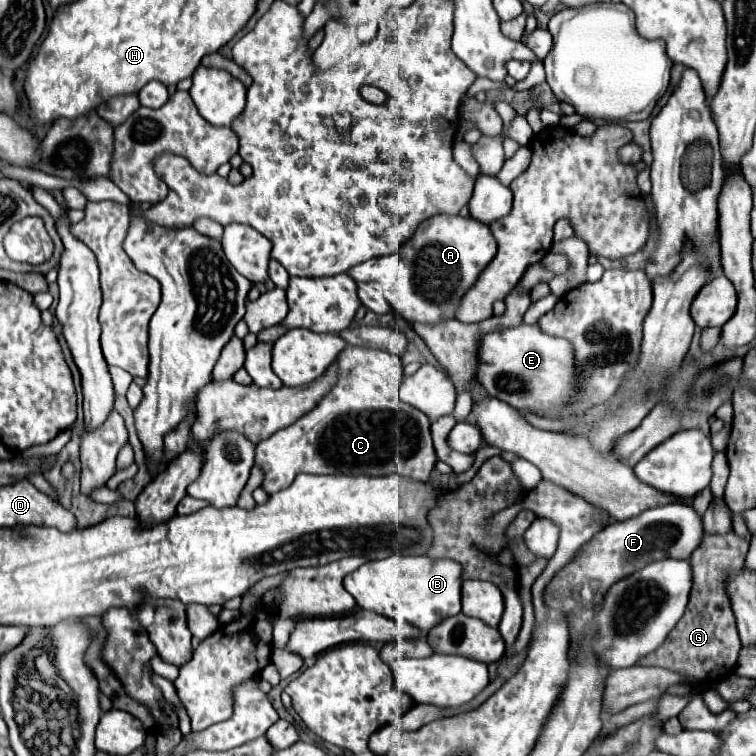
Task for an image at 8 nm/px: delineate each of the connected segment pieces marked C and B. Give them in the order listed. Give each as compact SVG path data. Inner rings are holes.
M347 344L339 354L339 380L317 408L257 444L255 466L263 470L261 488L269 496L291 486L301 472L365 476L397 472L427 482L437 462L429 432L432 422L421 410L401 402L403 364L399 356L388 353Z
M393 554L383 560L371 560L347 574L343 586L363 610L371 610L395 622L409 622L425 634L437 626L437 622L461 612L461 566L445 558L433 560L429 556Z

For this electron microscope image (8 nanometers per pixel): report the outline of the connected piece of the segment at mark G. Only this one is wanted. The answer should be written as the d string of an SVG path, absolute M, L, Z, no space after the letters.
M733 530L727 534L703 534L701 544L689 558L693 570L693 586L689 594L687 612L669 632L665 642L655 652L641 658L639 664L661 666L673 672L681 672L691 680L699 680L707 684L719 682L733 672L739 658L741 640L735 626L731 602L725 590L725 578L731 570L743 568L747 548L749 542L739 538Z

